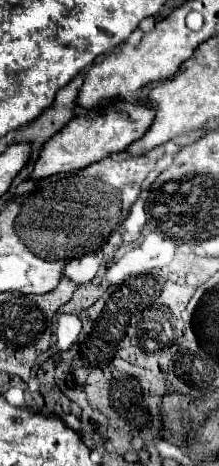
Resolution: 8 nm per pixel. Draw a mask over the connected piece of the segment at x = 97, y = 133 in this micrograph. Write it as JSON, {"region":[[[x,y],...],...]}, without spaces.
{"region":[[[115,103],[97,111],[89,111],[85,115],[79,115],[71,119],[59,133],[55,133],[39,153],[39,159],[35,161],[31,181],[41,181],[45,177],[51,177],[55,173],[67,173],[75,169],[89,167],[95,161],[101,161],[103,157],[115,155],[125,151],[131,141],[137,137],[143,137],[147,127],[151,125],[153,111],[149,107],[137,105],[137,103]]]}

